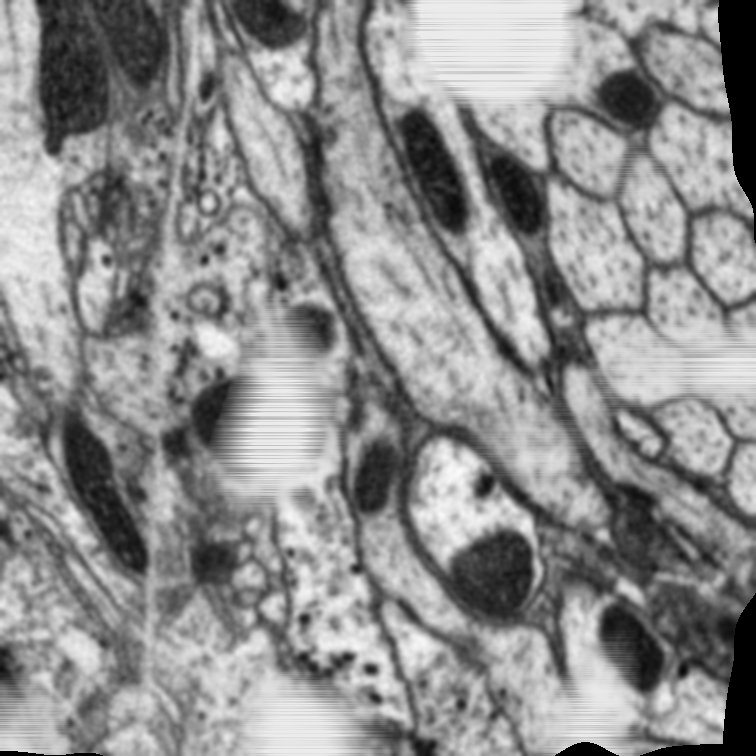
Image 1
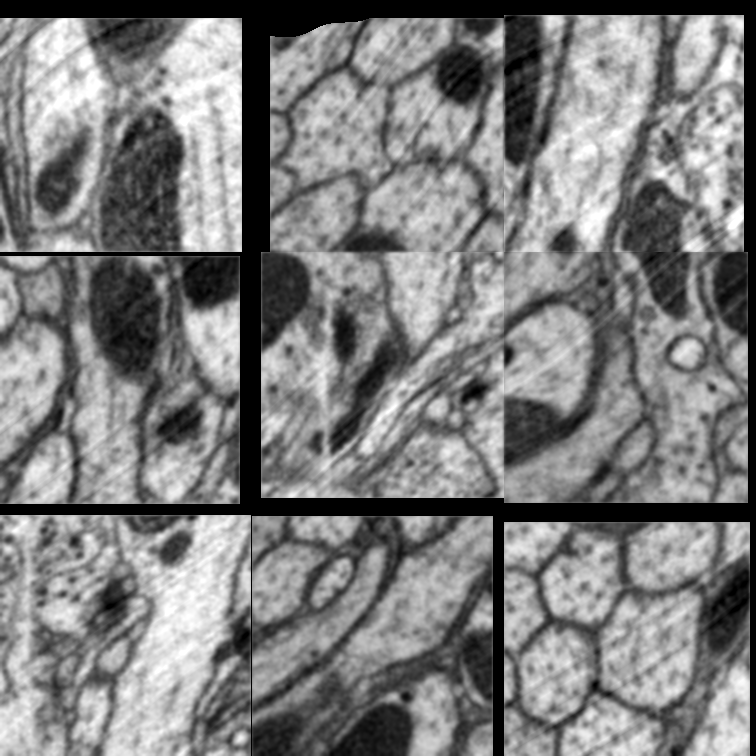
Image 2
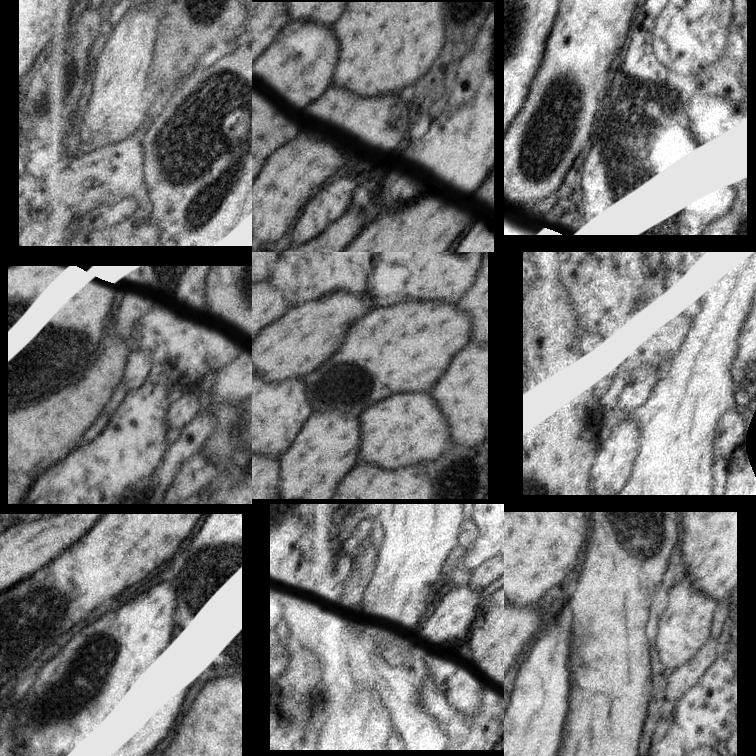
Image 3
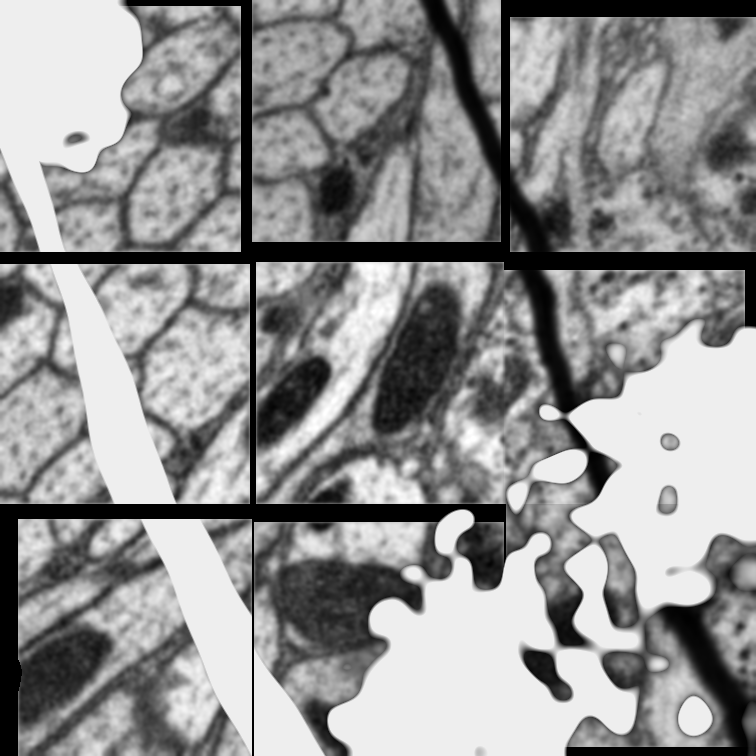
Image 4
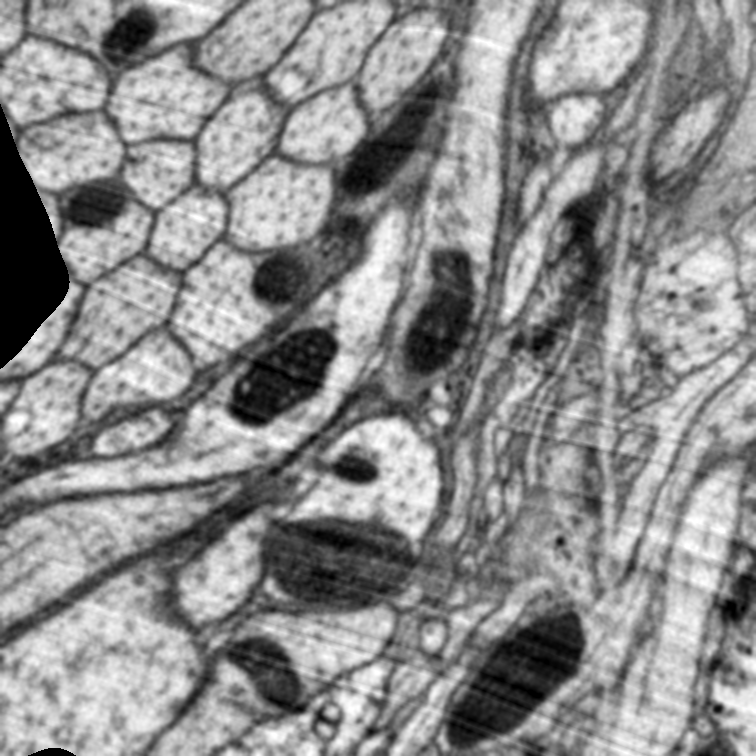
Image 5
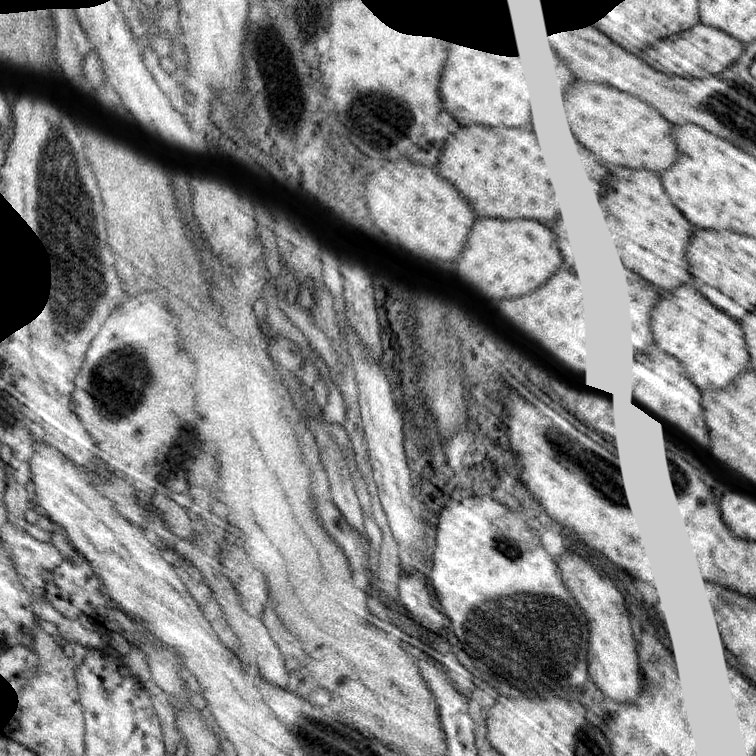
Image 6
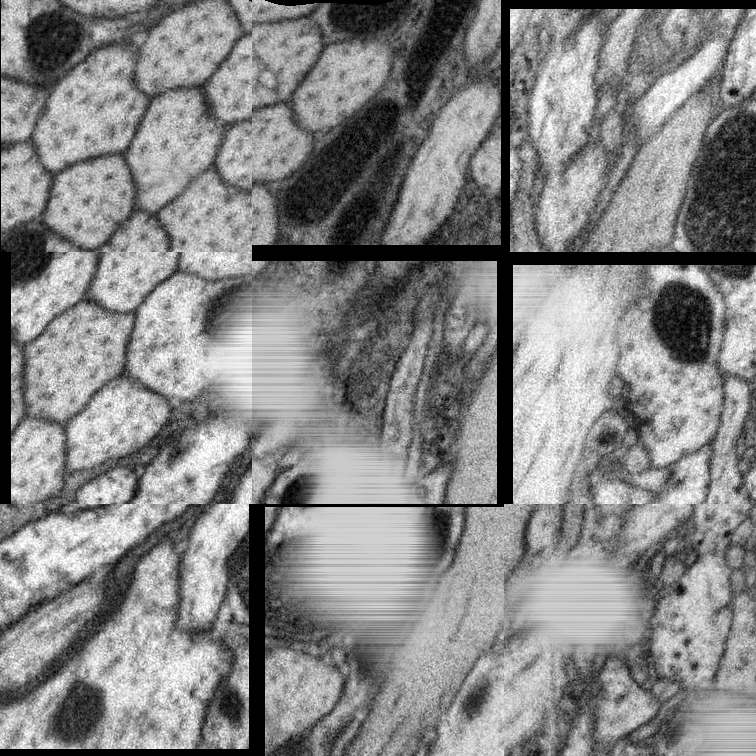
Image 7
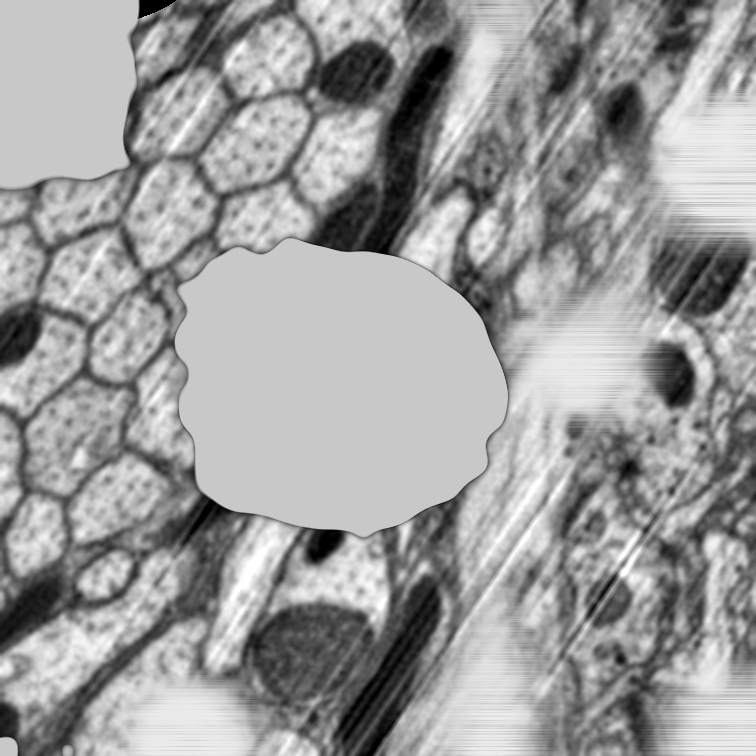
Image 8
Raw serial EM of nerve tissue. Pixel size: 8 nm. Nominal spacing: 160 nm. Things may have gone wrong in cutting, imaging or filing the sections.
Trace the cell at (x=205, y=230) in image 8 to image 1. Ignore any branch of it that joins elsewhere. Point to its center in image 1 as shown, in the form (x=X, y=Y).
(x=655, y=217)

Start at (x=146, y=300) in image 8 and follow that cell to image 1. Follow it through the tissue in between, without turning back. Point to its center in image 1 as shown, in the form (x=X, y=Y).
(x=680, y=308)

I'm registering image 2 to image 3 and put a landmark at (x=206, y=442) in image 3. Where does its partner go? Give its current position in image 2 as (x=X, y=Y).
(x=743, y=482)

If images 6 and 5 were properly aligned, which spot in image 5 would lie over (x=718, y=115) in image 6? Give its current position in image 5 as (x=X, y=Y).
(x=178, y=22)

